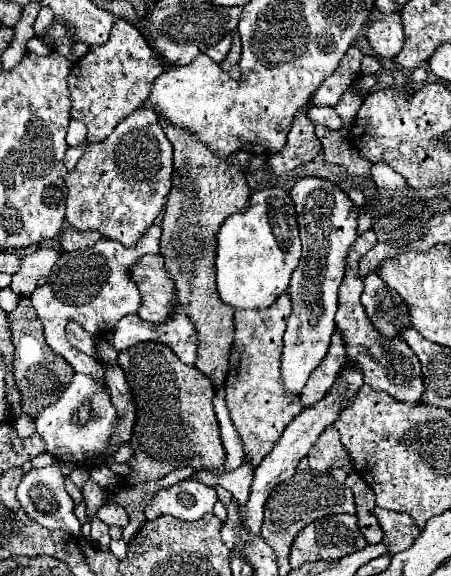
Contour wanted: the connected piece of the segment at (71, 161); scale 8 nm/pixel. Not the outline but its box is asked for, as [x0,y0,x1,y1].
[65,141,89,172]

